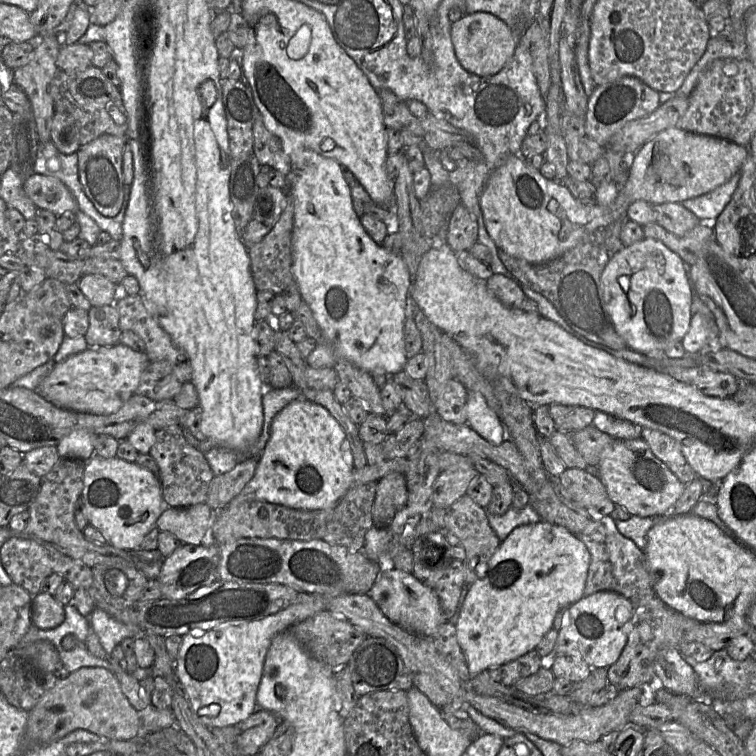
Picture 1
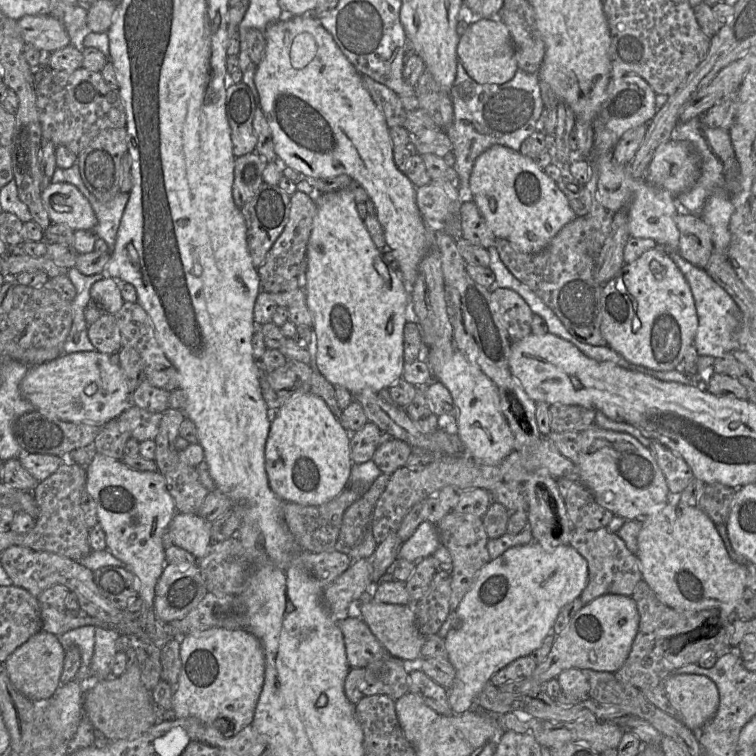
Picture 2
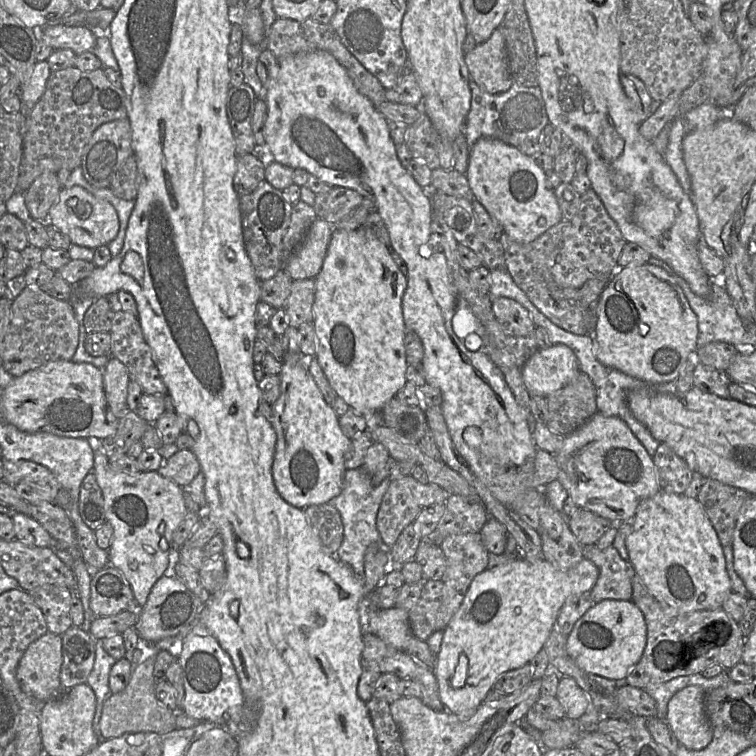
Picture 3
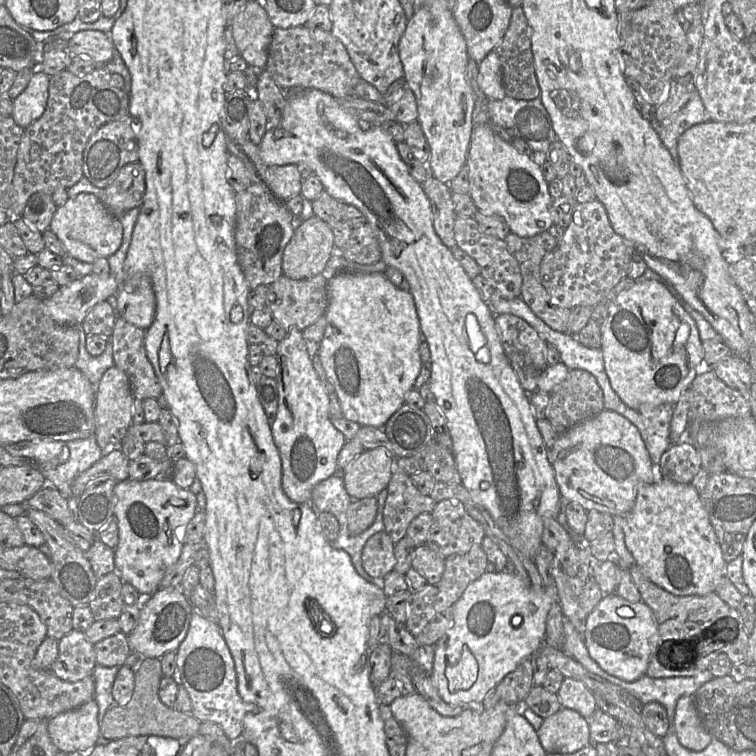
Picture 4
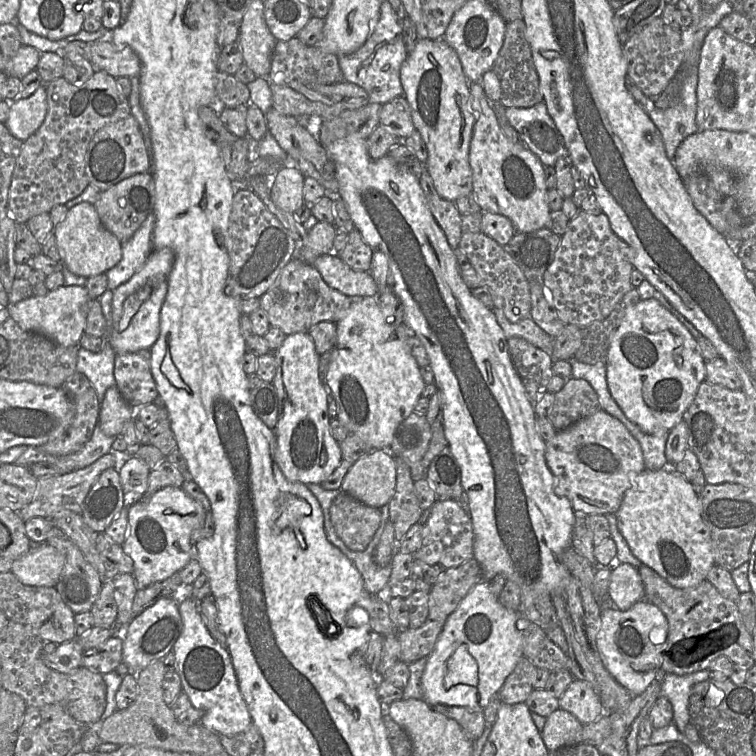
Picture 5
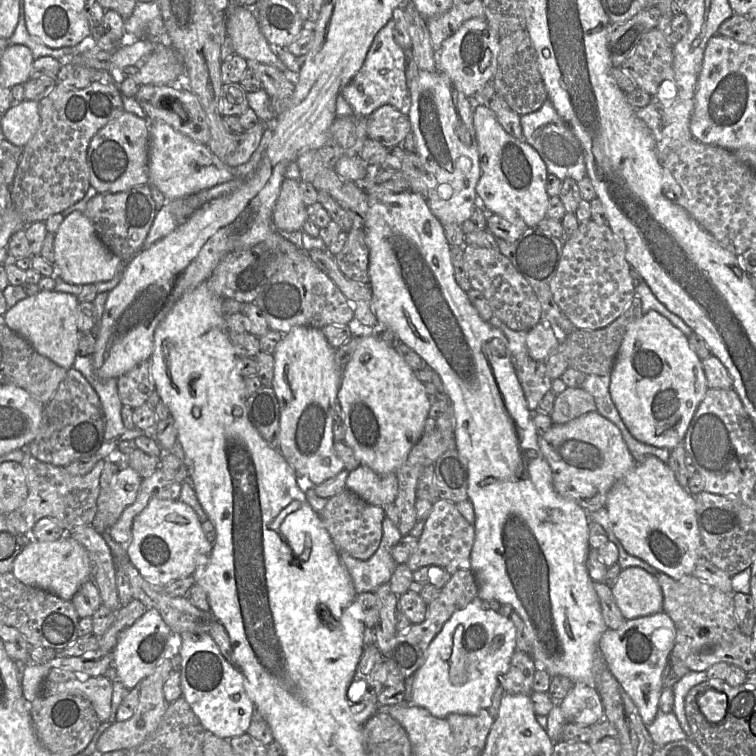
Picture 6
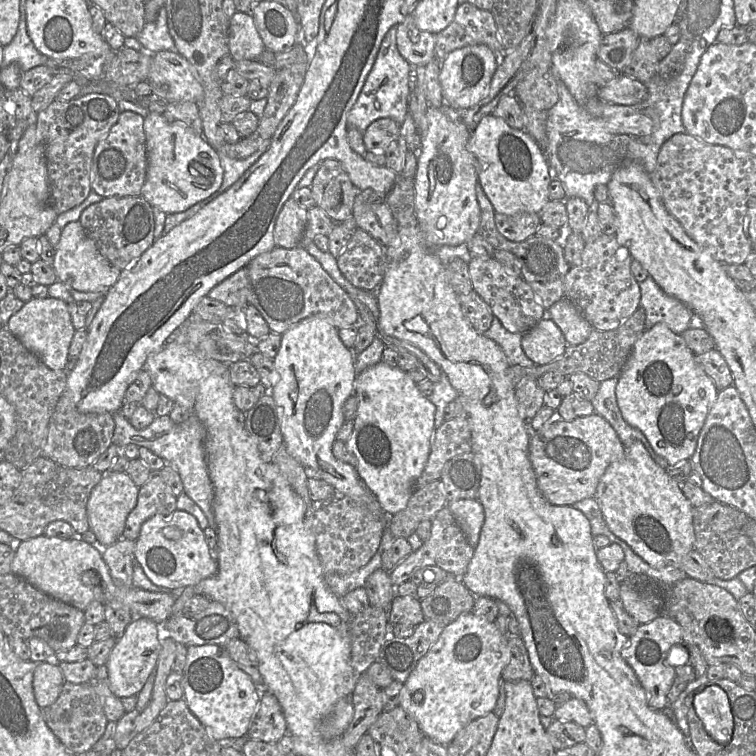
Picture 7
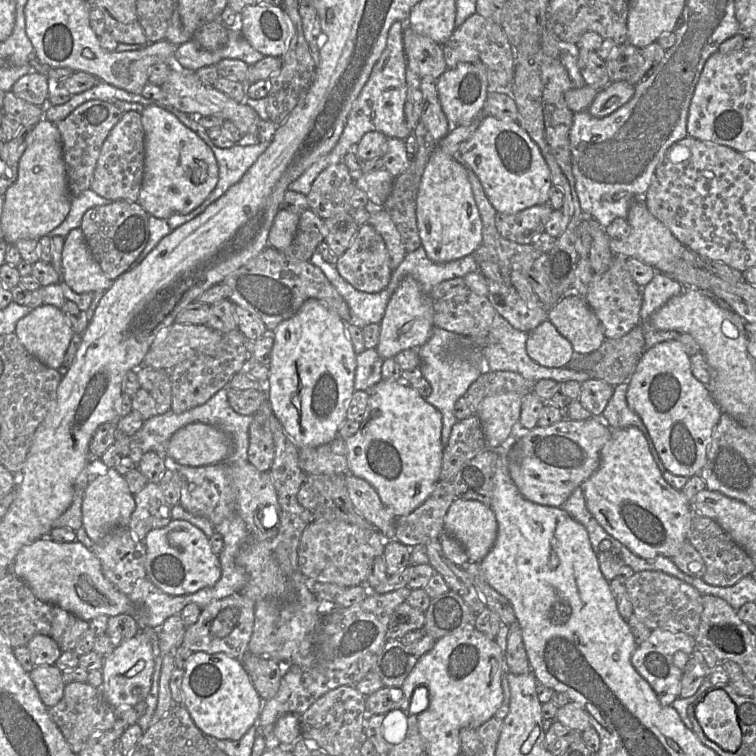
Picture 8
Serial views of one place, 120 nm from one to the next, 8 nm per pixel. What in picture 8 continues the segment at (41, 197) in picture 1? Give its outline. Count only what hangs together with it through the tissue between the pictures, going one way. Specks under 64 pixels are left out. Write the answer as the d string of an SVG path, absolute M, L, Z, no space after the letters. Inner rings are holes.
M80 227L64 238L61 281L79 294L106 291L113 284L94 259Z

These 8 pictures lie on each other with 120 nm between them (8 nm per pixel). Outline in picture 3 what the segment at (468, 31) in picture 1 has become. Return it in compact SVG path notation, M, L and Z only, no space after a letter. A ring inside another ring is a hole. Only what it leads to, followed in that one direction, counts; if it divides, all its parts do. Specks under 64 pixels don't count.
M497 28L490 38L477 44L464 56L468 72L473 81L489 94L506 92L514 83L508 65L504 36Z

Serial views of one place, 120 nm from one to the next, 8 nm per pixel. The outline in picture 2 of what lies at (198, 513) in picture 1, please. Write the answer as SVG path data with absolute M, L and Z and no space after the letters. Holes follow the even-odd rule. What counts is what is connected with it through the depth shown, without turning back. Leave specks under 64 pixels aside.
M177 512L168 530L173 533L174 545L190 552L196 559L202 559L211 541L212 523L198 513Z

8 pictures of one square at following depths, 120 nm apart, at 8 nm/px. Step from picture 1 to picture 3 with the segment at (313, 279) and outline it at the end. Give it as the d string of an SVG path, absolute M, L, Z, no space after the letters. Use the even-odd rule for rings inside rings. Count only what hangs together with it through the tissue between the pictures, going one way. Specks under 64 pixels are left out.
M362 226L355 230L345 230L337 227L333 229L322 269L315 280L316 291L313 304L313 325L315 328L316 358L331 387L352 409L365 414L365 416L371 415L374 412L381 412L385 404L391 398L395 397L407 382L406 370L408 363L406 361L404 345L406 327L402 311L402 298L407 287L407 277L401 273L391 258L390 250L370 230Z

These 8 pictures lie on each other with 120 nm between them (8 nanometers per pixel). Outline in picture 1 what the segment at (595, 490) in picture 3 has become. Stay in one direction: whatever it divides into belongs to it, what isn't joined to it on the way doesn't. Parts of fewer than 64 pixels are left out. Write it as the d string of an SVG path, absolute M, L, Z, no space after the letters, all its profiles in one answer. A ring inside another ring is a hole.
M639 438L615 439L603 450L597 467L609 498L633 516L666 516L664 514L673 508L686 486Z

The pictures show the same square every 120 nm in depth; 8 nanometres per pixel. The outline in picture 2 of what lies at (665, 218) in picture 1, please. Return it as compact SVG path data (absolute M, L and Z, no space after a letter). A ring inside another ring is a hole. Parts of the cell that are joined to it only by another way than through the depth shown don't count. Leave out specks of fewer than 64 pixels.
M680 209L675 222L680 233L678 253L694 266L705 269L714 250L710 227L700 215Z

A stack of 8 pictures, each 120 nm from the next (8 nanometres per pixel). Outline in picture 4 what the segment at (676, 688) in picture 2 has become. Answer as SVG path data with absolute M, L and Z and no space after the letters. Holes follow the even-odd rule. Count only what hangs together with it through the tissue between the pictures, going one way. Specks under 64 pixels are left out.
M685 695L678 699L674 726L680 743L689 750L702 751L713 739L701 721L694 696Z

